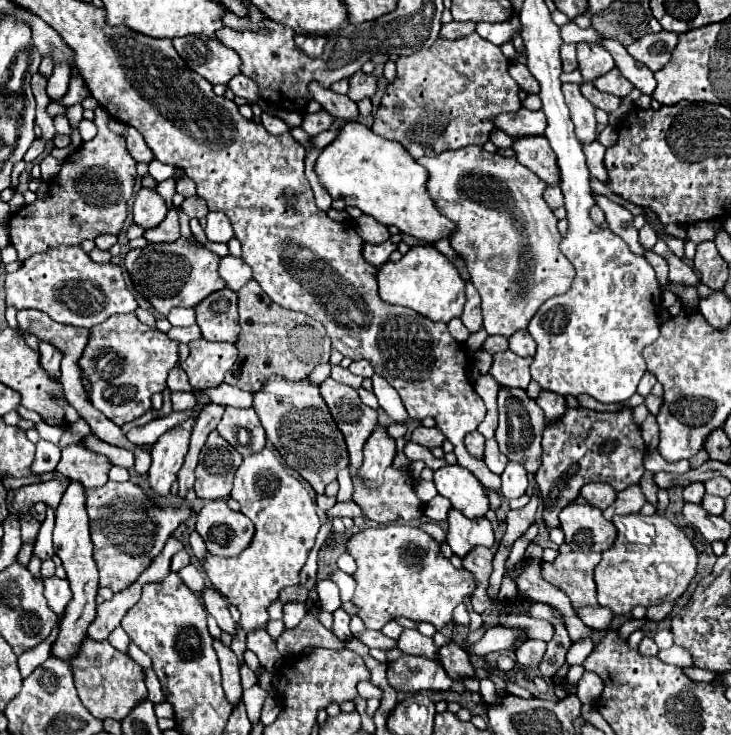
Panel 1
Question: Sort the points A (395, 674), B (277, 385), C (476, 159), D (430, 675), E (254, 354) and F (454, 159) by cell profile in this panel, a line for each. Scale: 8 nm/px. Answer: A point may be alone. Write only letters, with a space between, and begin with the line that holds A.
A D
B
C F
E

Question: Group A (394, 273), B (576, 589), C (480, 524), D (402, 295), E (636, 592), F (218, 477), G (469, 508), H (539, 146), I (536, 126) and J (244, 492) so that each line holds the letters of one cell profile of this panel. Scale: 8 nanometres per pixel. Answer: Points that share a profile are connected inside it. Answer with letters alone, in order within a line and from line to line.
A D
B
C
E
F
G
H
I
J

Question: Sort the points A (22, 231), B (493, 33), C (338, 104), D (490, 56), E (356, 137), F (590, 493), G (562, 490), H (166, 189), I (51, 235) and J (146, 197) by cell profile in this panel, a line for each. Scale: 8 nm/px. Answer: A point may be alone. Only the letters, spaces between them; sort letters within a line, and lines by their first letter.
A I
B
C
D
E
F
G
H
J

